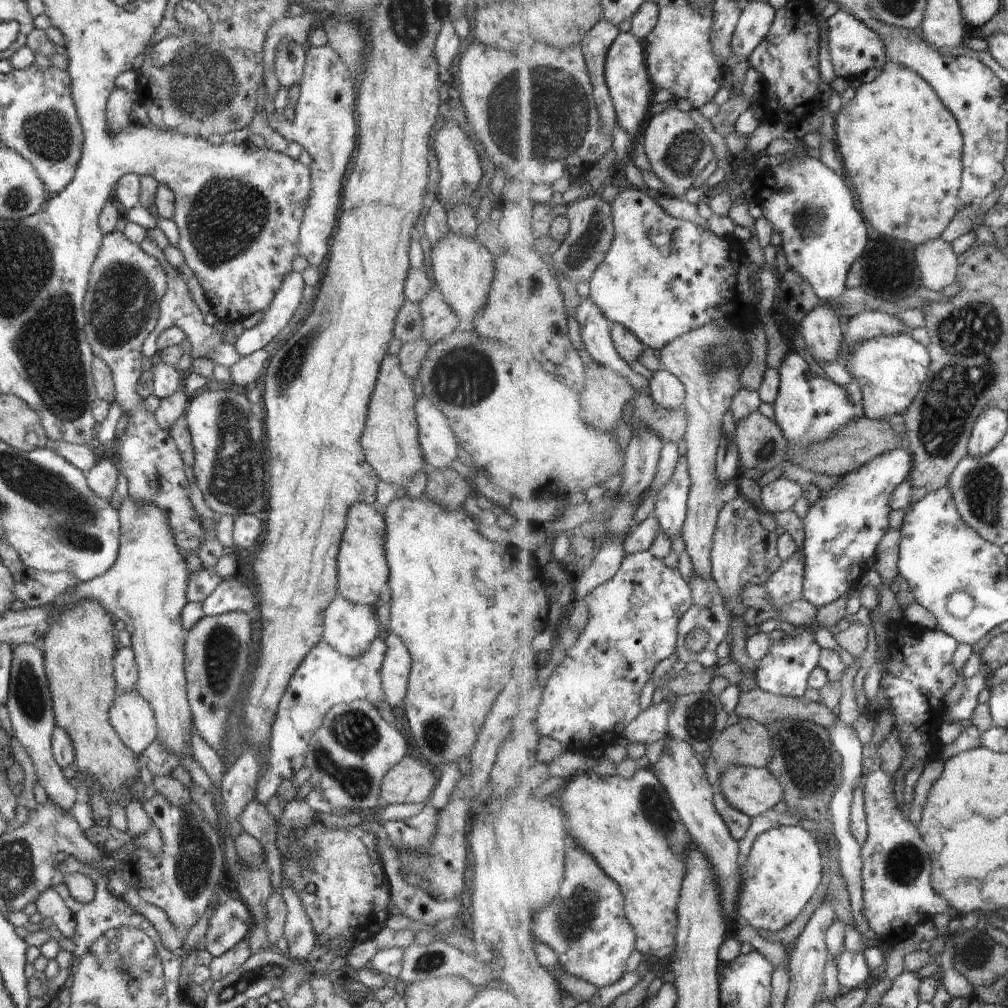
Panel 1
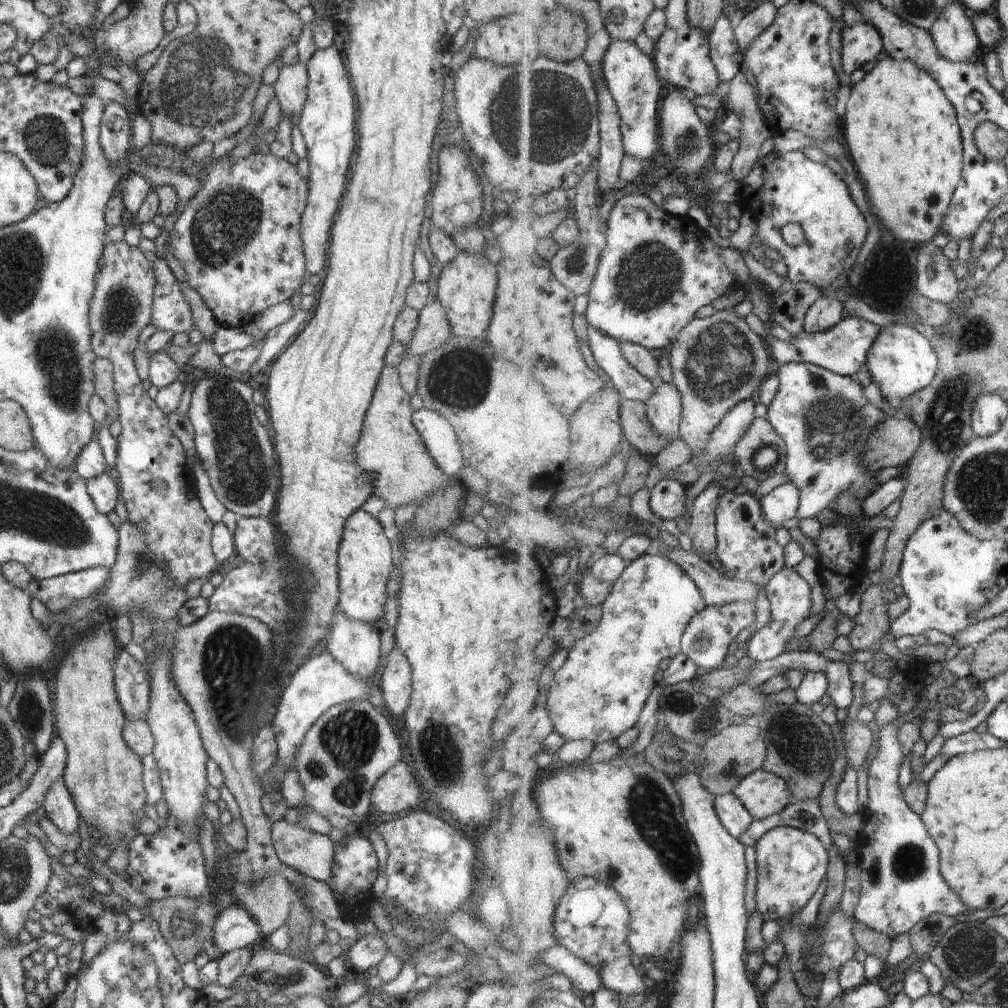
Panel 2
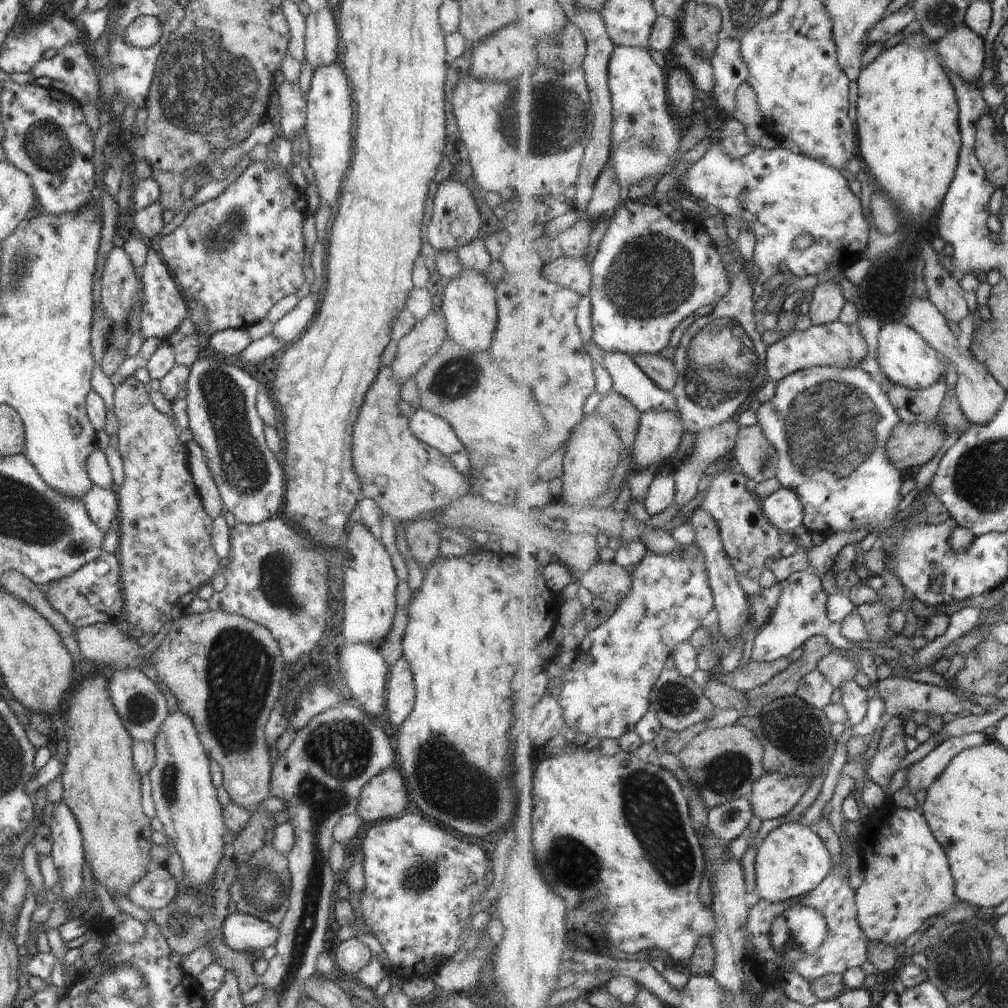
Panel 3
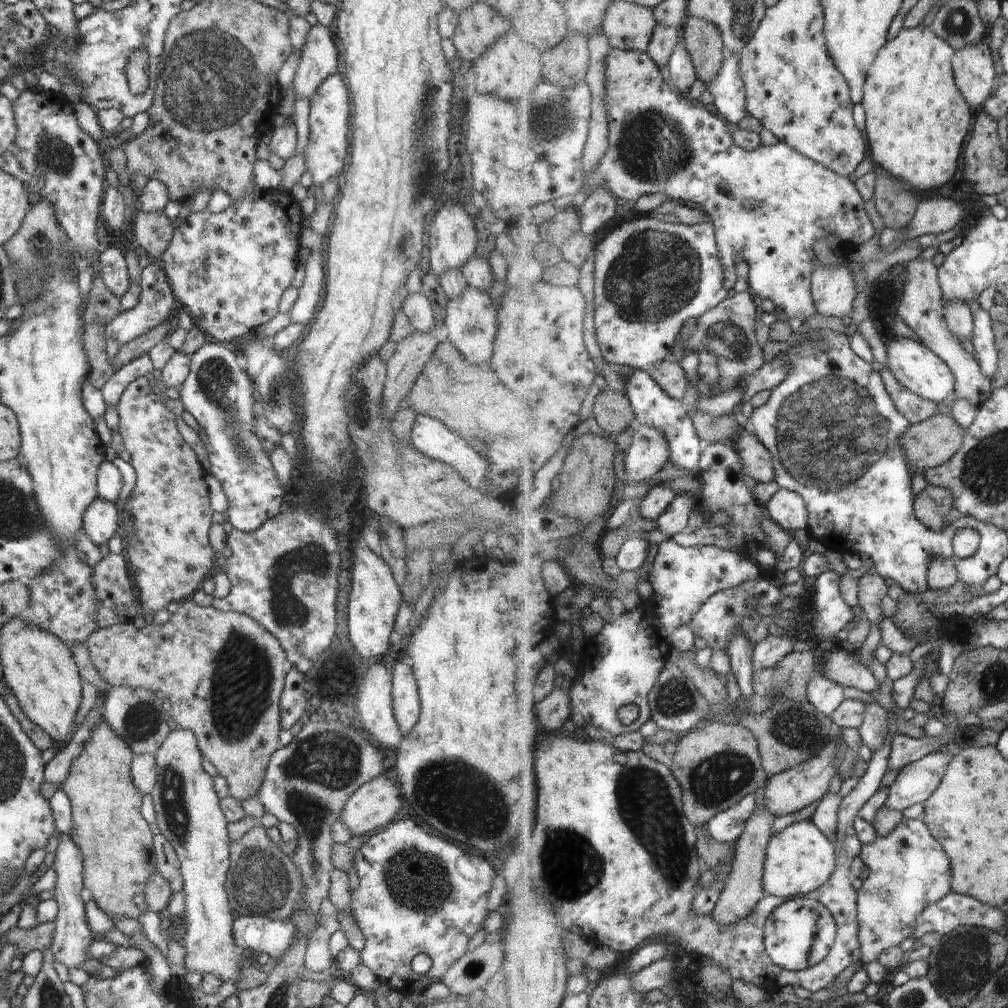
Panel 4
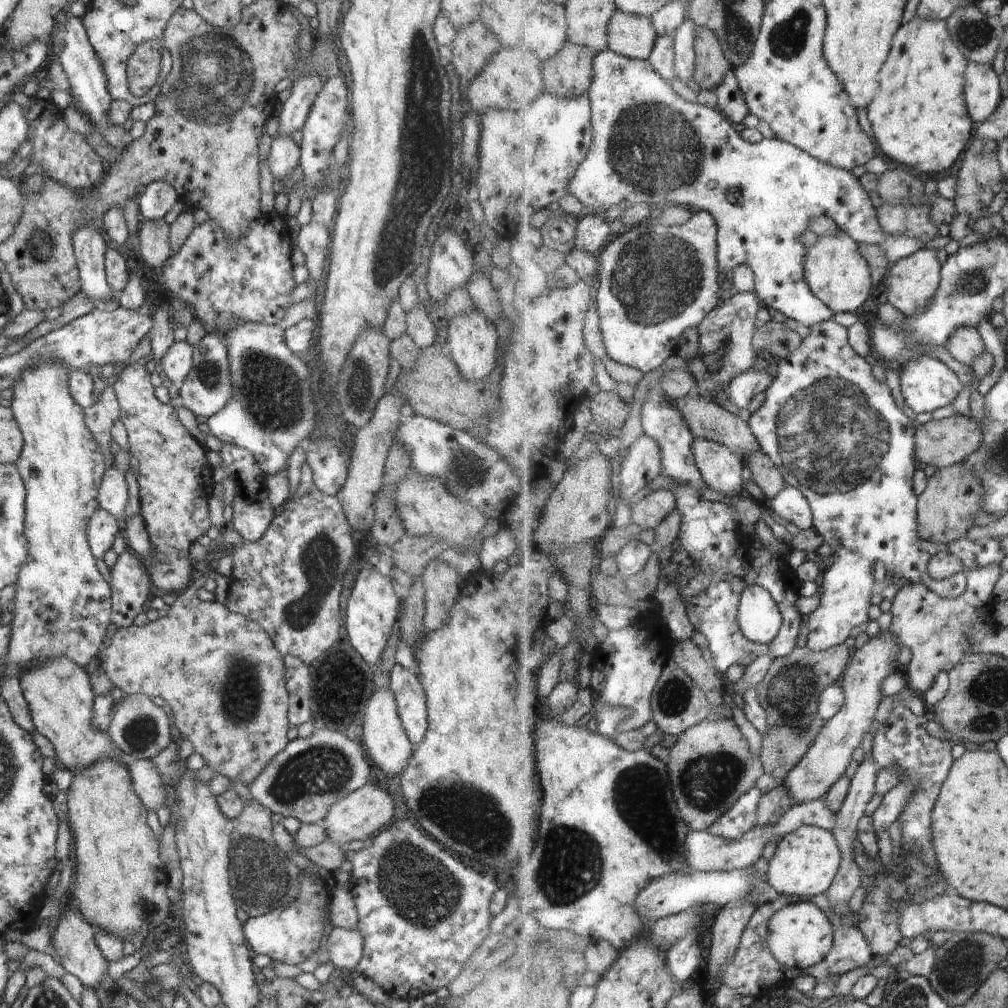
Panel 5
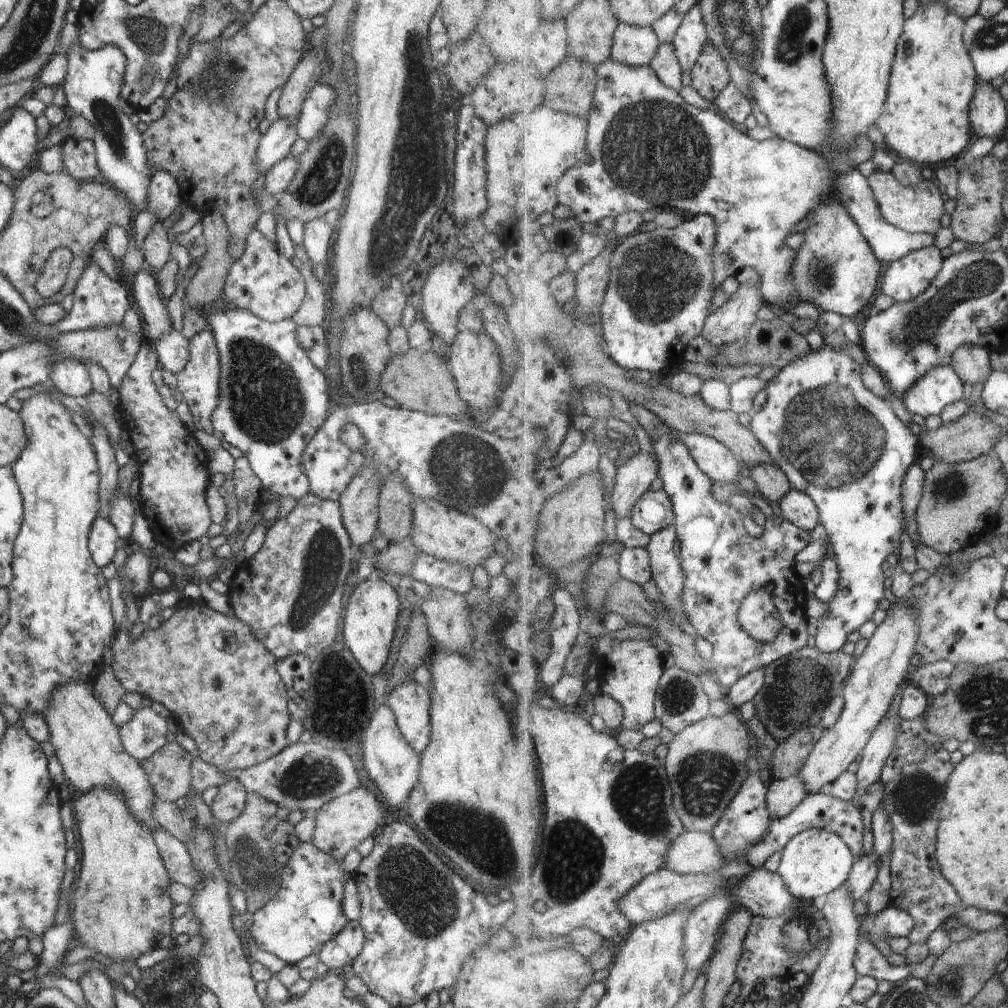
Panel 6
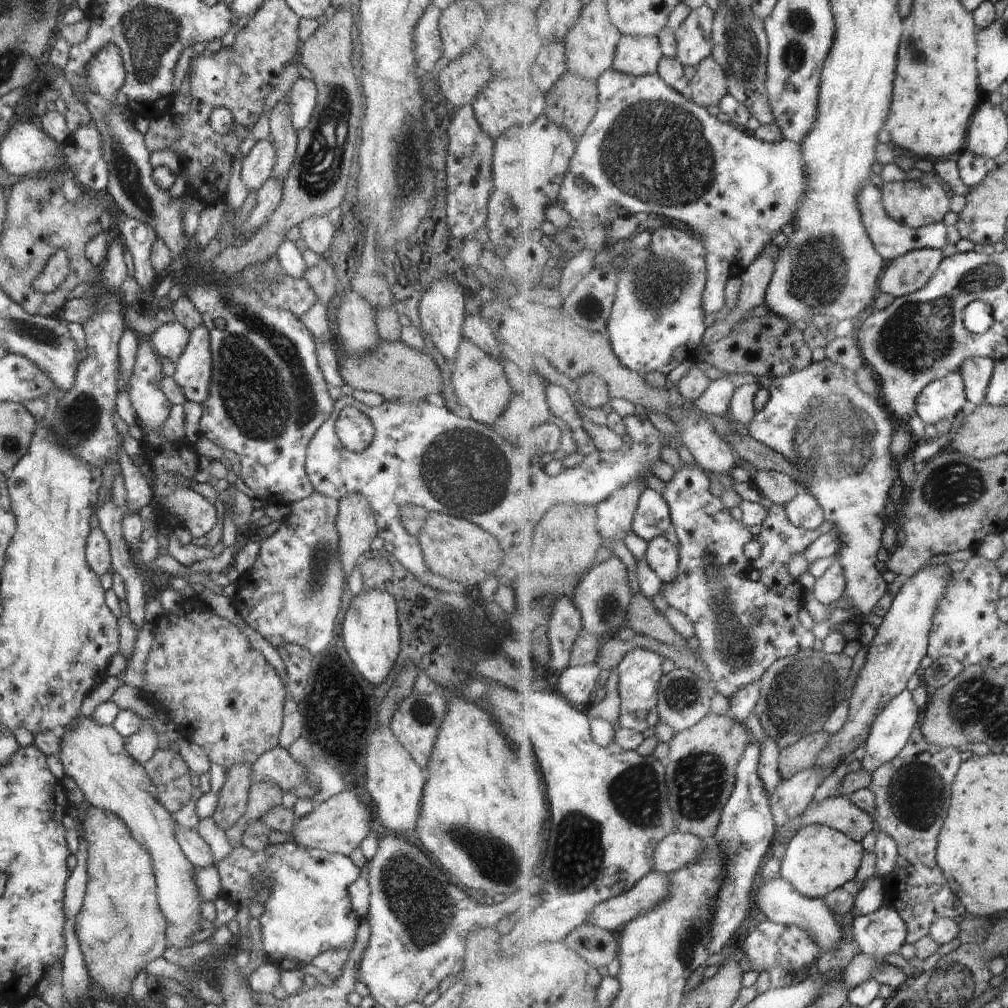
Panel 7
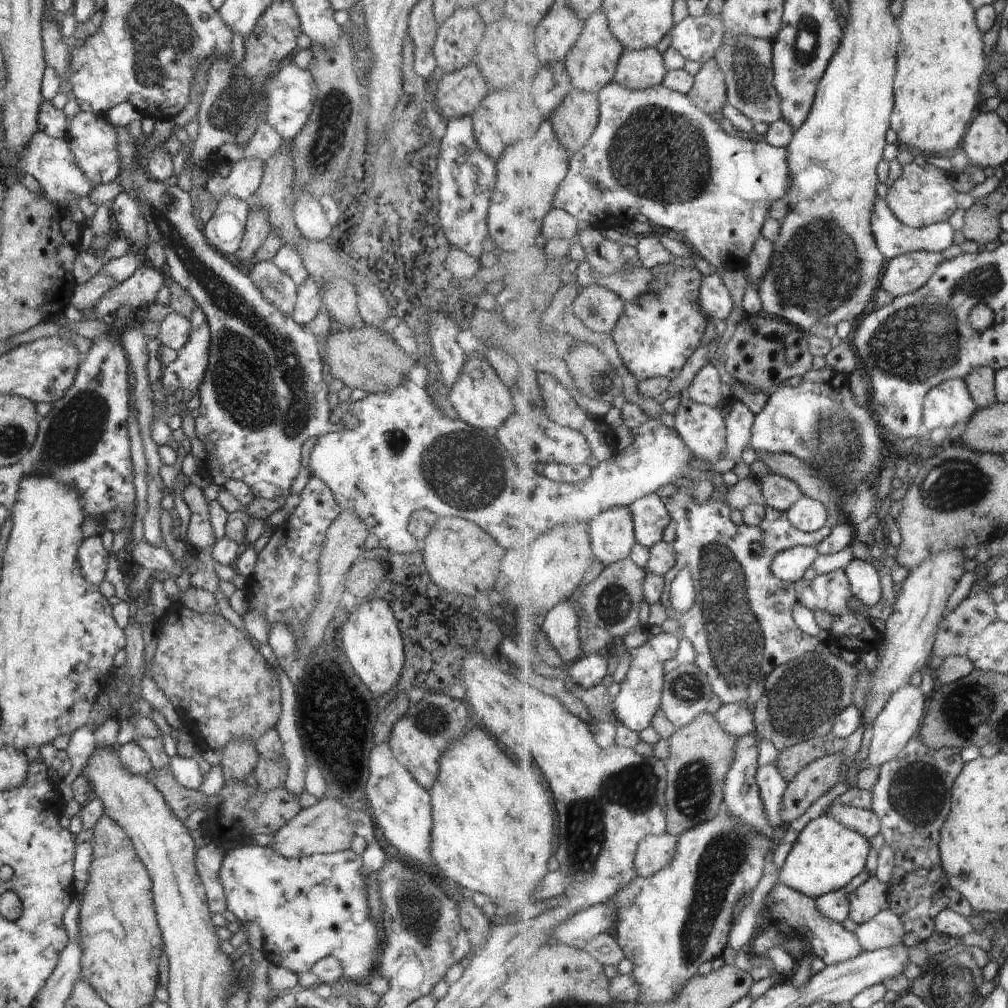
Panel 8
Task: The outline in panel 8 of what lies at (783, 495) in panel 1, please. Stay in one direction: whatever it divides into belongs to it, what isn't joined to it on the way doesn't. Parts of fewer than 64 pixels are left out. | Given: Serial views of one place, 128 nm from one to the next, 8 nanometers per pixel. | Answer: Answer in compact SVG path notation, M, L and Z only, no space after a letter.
M804 496L788 514L794 527L806 533L819 532L830 522L827 507L820 500L808 496Z

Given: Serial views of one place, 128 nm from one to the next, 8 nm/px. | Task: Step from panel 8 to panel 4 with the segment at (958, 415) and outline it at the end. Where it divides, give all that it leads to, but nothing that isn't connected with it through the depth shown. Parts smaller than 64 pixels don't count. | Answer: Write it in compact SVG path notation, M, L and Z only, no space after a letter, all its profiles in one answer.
M896 336L888 346L889 362L888 367L898 377L898 380L912 390L914 394L932 400L932 402L946 402L948 398L956 396L957 376L953 368L933 348L923 342L916 342L908 337Z

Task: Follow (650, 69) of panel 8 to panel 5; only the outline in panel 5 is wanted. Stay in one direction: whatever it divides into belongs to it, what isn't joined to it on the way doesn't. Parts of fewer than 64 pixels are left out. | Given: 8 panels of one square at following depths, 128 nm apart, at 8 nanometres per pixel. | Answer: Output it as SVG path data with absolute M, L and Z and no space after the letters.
M619 9L610 24L610 49L628 58L650 59L659 34L653 18Z

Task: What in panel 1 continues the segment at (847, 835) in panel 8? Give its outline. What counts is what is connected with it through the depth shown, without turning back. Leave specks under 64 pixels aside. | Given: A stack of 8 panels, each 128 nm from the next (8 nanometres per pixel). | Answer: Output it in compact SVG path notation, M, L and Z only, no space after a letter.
M803 826L776 827L762 834L755 842L747 863L743 864L745 878L742 884L740 904L738 904L739 923L750 924L762 934L766 931L776 934L784 930L804 912L804 908L810 904L810 900L820 890L825 863L823 847L817 836Z

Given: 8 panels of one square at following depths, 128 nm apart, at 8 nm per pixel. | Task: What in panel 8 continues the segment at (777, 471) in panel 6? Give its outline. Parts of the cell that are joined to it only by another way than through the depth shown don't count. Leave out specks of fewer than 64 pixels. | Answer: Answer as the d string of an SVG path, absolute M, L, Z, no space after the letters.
M771 472L761 482L763 494L769 507L789 513L805 496L794 480Z

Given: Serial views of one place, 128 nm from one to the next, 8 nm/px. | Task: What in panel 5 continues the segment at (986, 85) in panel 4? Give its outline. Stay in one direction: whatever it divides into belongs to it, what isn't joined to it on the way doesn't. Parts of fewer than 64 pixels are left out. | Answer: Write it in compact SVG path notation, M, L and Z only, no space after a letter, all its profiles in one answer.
M970 62L966 74L966 100L976 123L984 124L1001 107L1002 87L1000 76L990 64Z

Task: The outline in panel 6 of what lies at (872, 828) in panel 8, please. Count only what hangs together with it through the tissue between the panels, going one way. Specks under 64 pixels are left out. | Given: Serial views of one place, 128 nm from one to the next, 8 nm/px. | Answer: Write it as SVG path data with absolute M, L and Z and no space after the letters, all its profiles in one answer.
M829 791L824 793L810 794L792 814L787 817L773 820L770 826L769 835L762 843L752 847L749 854L749 862L754 867L762 867L774 856L776 852L783 852L788 843L801 832L810 830L811 828L819 828L838 833L853 848L856 856L864 856L864 836L866 836L866 824L864 824L864 816L862 816L862 808L853 801L840 800L834 798Z

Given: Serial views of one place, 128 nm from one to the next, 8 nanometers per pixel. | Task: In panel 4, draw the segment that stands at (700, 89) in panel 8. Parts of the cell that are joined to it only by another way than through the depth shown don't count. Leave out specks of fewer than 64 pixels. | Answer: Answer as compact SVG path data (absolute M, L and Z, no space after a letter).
M690 16L684 33L699 79L706 85L712 83L718 78L727 58L722 28L714 22Z

